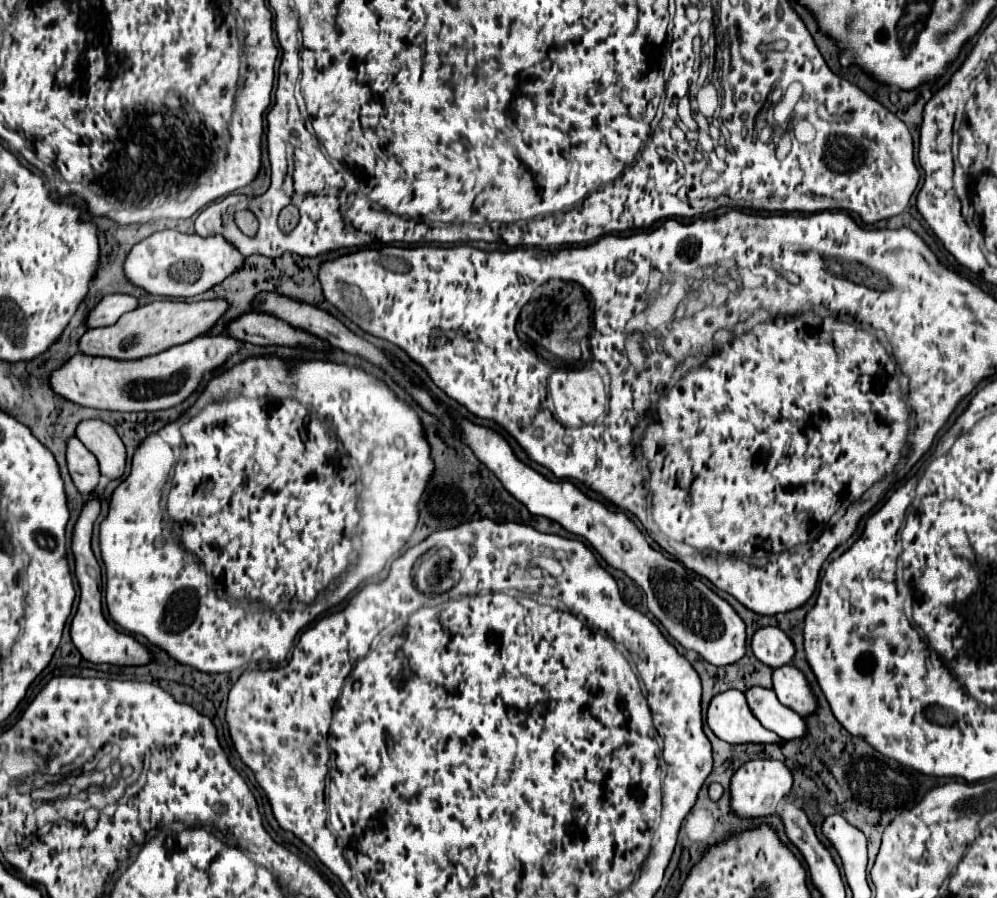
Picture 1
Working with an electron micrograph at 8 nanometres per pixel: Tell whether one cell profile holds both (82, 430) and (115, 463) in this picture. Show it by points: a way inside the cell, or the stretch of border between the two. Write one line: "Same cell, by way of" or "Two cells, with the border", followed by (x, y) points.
Same cell, by way of (101, 445)

